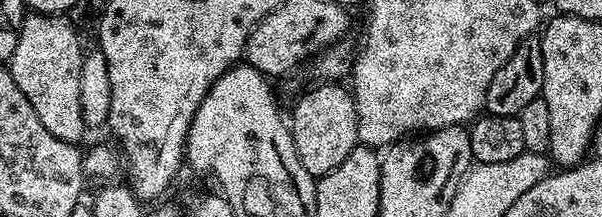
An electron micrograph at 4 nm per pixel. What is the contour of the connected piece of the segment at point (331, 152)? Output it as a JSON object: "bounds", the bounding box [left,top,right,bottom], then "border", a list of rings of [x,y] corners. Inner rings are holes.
{"bounds":[288,83,359,179],"border":[[[318,83],[315,89],[310,89],[298,102],[294,105],[294,114],[289,114],[288,124],[290,134],[294,140],[296,147],[296,155],[300,155],[300,163],[304,163],[304,171],[308,171],[311,177],[317,179],[328,175],[328,171],[332,171],[336,167],[340,167],[340,163],[344,163],[344,159],[348,159],[348,155],[359,144],[358,140],[358,112],[354,106],[354,98],[349,88],[345,89],[342,83]]]}

